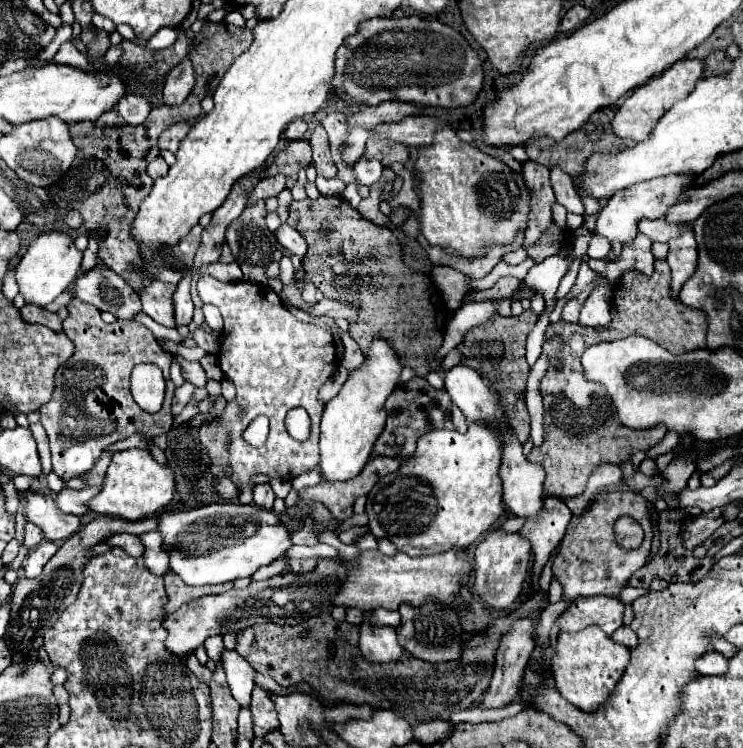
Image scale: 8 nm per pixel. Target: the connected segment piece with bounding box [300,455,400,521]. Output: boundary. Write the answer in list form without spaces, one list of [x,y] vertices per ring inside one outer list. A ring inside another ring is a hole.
[[[378,455],[352,481],[342,481],[342,483],[322,481],[316,487],[304,489],[300,497],[306,501],[322,501],[338,521],[344,521],[354,513],[352,511],[354,501],[360,495],[368,495],[368,491],[374,487],[374,483],[380,477],[394,473],[398,467],[400,467],[400,459],[388,459]]]

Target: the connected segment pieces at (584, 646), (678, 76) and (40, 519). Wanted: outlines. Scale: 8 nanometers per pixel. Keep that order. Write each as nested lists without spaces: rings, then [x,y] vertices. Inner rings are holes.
[[[588,627],[580,633],[560,633],[556,643],[556,653],[552,657],[554,683],[560,695],[582,711],[596,711],[608,693],[620,681],[626,665],[630,661],[630,649],[612,641],[600,627]]]
[[[680,59],[680,61],[676,61],[662,75],[658,75],[658,77],[650,79],[648,83],[644,83],[642,87],[638,87],[618,107],[614,119],[610,121],[612,131],[622,139],[634,139],[634,141],[646,139],[648,133],[652,131],[652,127],[656,125],[656,121],[664,115],[664,111],[670,109],[678,99],[684,99],[694,89],[694,85],[702,79],[702,71],[704,71],[704,65],[702,65],[700,59]]]
[[[24,491],[22,497],[26,499],[24,517],[38,525],[48,541],[64,541],[78,531],[80,519],[76,515],[60,513],[52,497],[34,491]]]

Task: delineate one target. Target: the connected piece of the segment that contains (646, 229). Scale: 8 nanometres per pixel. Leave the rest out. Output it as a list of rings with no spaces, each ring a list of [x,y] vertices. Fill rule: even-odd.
[[[642,219],[638,223],[638,229],[650,237],[650,241],[668,241],[678,235],[676,223],[666,223],[666,219]]]

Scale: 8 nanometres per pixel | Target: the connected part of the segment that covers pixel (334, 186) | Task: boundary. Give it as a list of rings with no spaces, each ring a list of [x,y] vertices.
[[[332,177],[332,179],[318,179],[316,187],[320,191],[320,195],[326,197],[340,197],[346,189],[346,183],[340,177]]]

